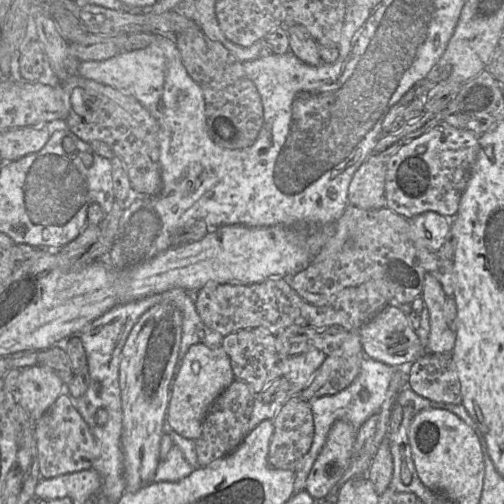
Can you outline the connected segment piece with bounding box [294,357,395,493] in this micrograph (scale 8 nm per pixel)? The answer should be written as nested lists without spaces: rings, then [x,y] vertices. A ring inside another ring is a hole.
[[[365,357],[358,376],[348,387],[334,395],[325,395],[310,402],[314,421],[314,439],[309,452],[297,465],[294,493],[305,489],[311,468],[326,442],[330,428],[336,421],[346,420],[359,429],[369,417],[379,412],[385,400],[394,369],[383,362]]]

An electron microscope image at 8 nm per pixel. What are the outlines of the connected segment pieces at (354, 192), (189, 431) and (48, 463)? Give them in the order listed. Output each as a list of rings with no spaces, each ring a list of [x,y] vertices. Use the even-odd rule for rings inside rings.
[[[370,154],[355,171],[348,188],[348,203],[362,209],[386,206],[385,180],[389,157]]]
[[[203,343],[192,345],[186,352],[172,385],[166,411],[166,423],[169,429],[184,438],[197,439],[210,406],[234,379],[229,357],[221,346],[209,347]]]
[[[67,392],[61,393],[53,405],[35,422],[35,438],[39,472],[44,479],[91,469],[98,456],[95,438],[73,406],[72,397]]]

